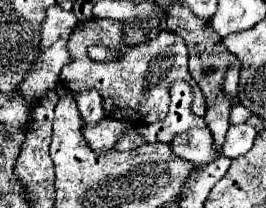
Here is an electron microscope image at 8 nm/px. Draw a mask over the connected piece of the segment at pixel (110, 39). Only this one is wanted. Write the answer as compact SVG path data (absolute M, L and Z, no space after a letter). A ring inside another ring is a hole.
M87 19L79 23L71 37L69 37L69 53L71 53L71 63L63 67L61 71L61 83L69 91L87 91L87 89L97 89L103 97L103 109L105 117L113 119L127 119L131 125L147 125L155 123L167 117L169 111L169 87L175 79L189 81L193 87L195 99L193 99L193 113L203 117L205 115L205 99L201 95L199 85L191 79L189 69L187 69L187 51L185 43L181 37L173 35L171 31L161 31L155 39L137 43L133 47L127 47L119 59L113 61L93 61L87 53L91 45L105 45L113 51L121 49L123 43L123 25L113 19ZM129 109L137 111L139 115L129 115Z

